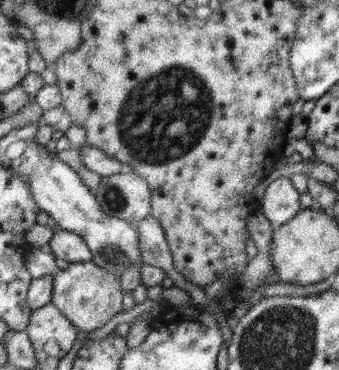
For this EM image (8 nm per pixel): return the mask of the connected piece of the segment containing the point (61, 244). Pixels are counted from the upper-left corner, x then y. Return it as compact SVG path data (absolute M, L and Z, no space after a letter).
M59 229L55 232L48 243L48 248L69 263L79 263L92 260L92 251L88 248L86 241L75 232Z

